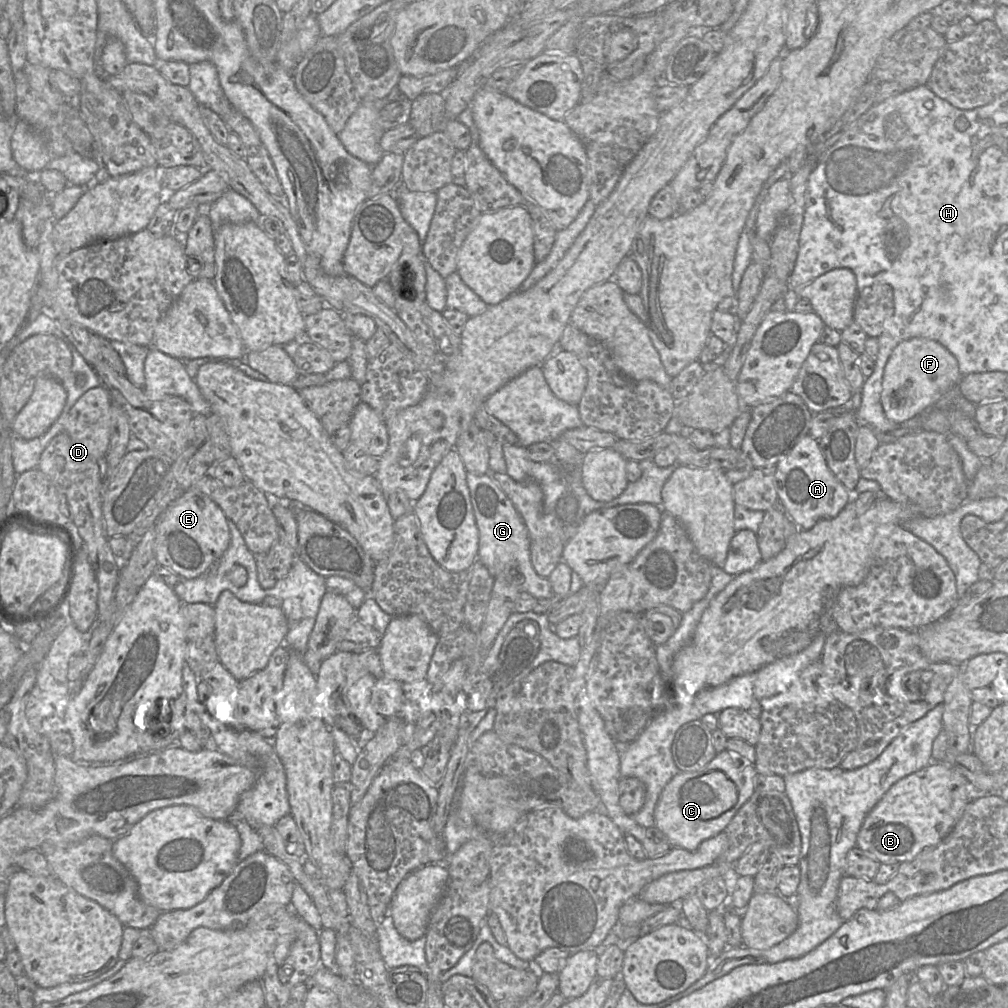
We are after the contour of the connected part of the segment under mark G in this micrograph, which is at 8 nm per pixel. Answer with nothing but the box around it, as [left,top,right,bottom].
[466,472,553,599]

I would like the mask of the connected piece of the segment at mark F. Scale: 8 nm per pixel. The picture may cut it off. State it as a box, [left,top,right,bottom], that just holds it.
[881,337,962,424]

